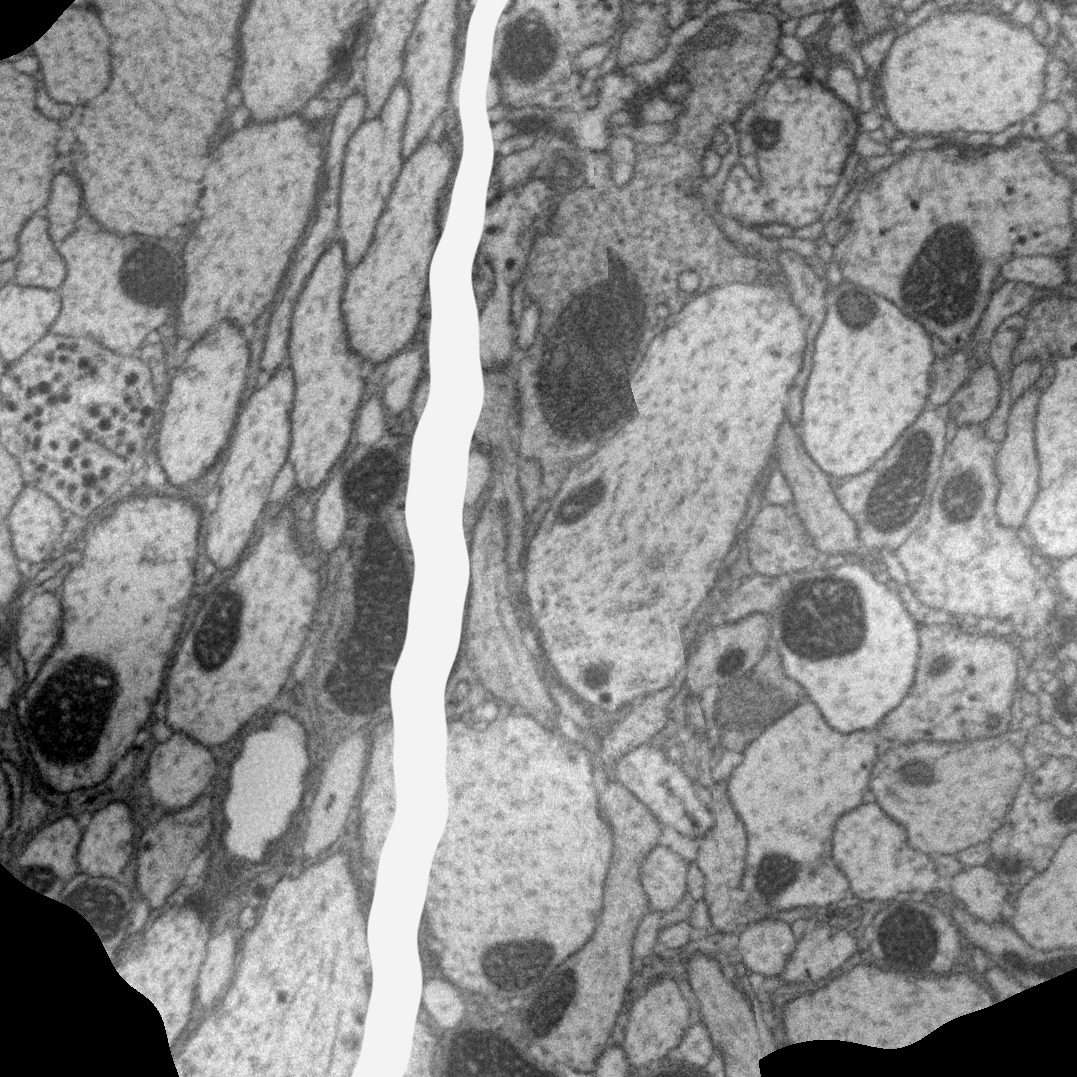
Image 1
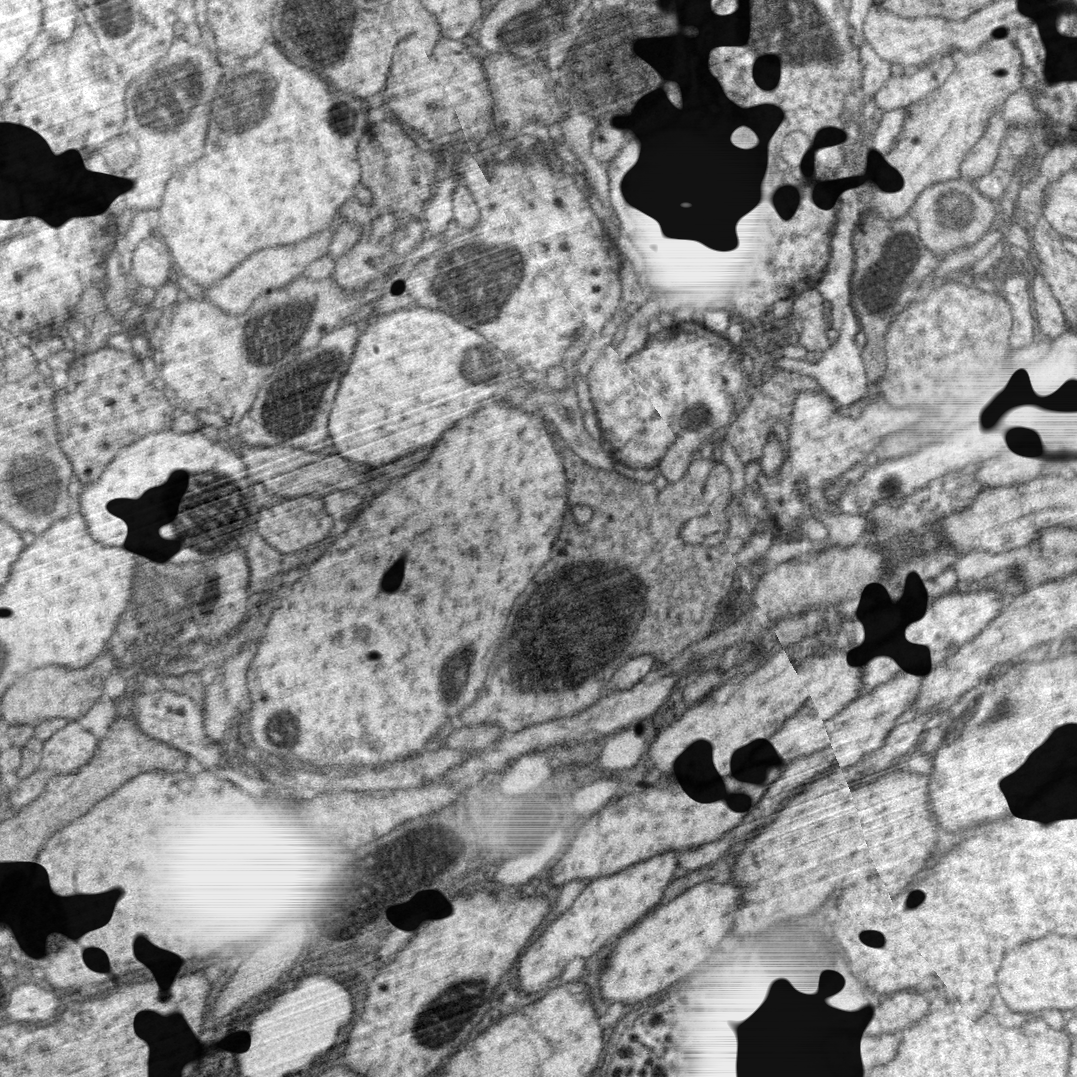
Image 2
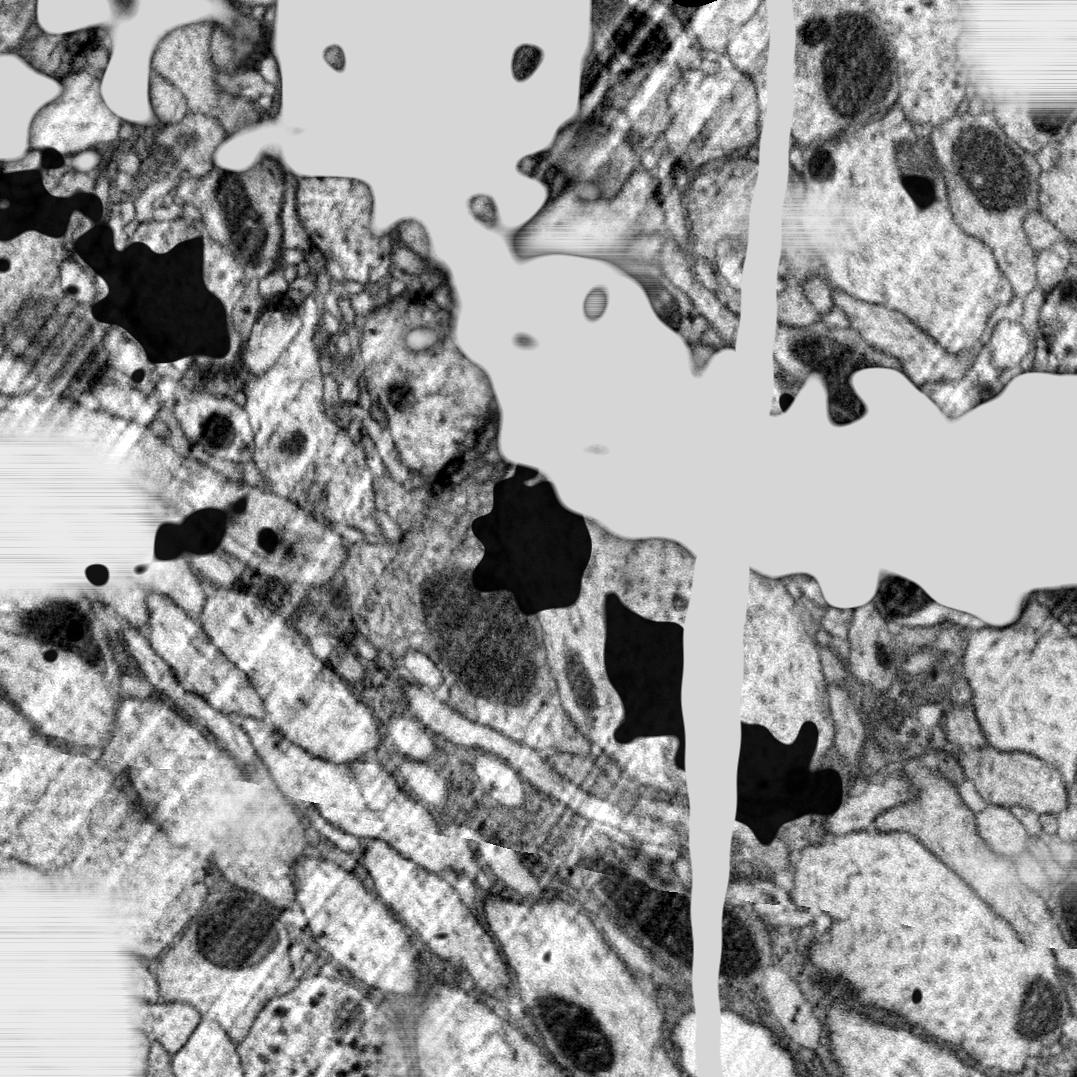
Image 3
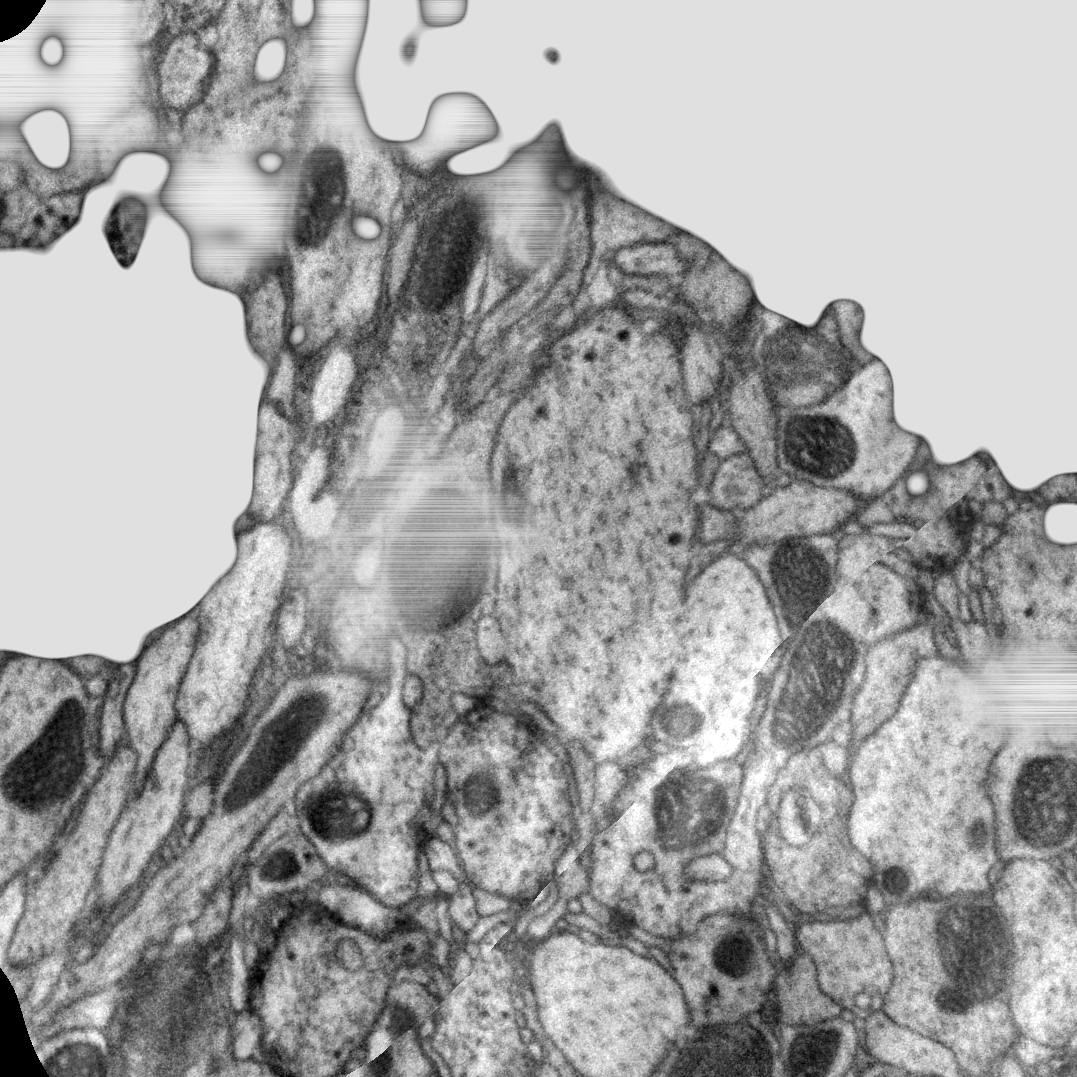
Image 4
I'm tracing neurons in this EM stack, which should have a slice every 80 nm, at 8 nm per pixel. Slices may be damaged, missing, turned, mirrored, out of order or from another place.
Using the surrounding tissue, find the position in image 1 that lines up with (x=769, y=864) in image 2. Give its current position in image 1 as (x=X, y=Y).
(x=251, y=272)

